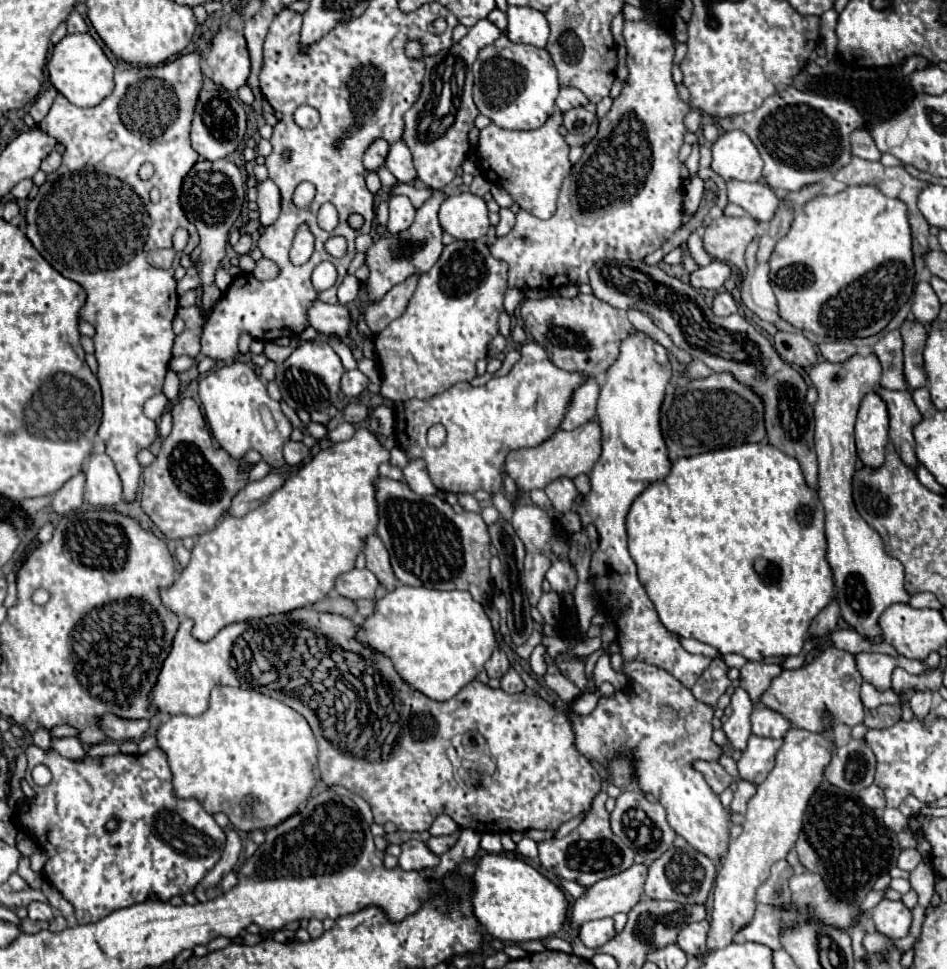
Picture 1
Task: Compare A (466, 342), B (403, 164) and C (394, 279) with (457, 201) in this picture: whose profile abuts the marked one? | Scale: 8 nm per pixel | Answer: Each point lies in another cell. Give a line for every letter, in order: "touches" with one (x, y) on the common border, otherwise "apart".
A: touches (470, 240)
B: apart
C: touches (437, 216)

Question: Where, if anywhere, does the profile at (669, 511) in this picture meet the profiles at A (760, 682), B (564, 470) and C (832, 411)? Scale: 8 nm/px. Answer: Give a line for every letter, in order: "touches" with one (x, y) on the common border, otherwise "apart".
A: touches (760, 661)
B: apart
C: touches (826, 541)

